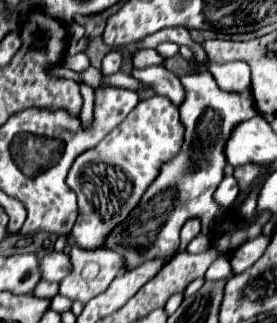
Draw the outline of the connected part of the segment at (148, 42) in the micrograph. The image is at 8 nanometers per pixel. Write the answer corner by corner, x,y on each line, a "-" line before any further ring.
169,27
169,29
161,29
149,37
145,37
141,43
137,43
135,47
139,49
145,49
145,47
157,47
165,41
171,41
171,43
177,43
177,45
187,45
189,49
195,45
191,41
191,35
189,35
189,29
185,27

